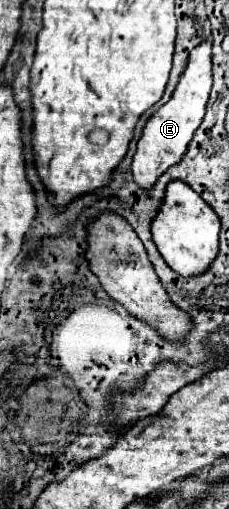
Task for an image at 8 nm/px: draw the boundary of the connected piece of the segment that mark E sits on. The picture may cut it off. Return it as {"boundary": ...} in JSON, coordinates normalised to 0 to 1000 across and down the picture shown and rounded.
{"boundary":[[[882,81],[865,92],[838,96],[838,104],[821,112],[821,128],[812,128],[803,143],[786,147],[777,167],[751,183],[751,194],[734,202],[716,202],[638,238],[620,269],[603,273],[603,293],[594,293],[585,316],[576,316],[576,344],[585,344],[594,360],[611,360],[611,367],[664,367],[664,360],[681,360],[681,352],[734,328],[769,324],[795,312],[803,293],[821,289],[847,257],[865,253],[865,246],[891,234],[891,214],[908,202],[917,171],[926,171],[926,81]]]}

